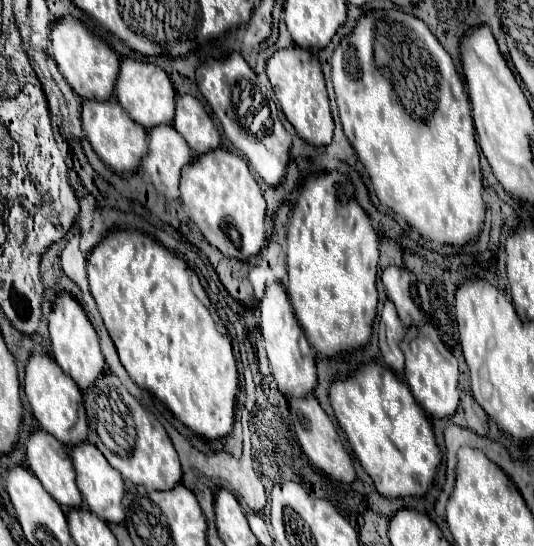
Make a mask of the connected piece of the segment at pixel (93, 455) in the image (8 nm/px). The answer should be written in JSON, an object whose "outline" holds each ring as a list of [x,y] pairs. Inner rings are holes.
{"outline":[[[85,442],[81,446],[71,448],[71,458],[73,458],[73,466],[77,472],[77,486],[83,494],[83,500],[89,508],[89,512],[93,512],[95,516],[99,516],[105,522],[123,522],[125,520],[125,510],[123,510],[123,494],[125,494],[125,482],[123,476],[119,476],[119,472],[115,472],[115,468],[111,468],[111,464],[107,464],[105,456],[97,450],[97,446]]]}

